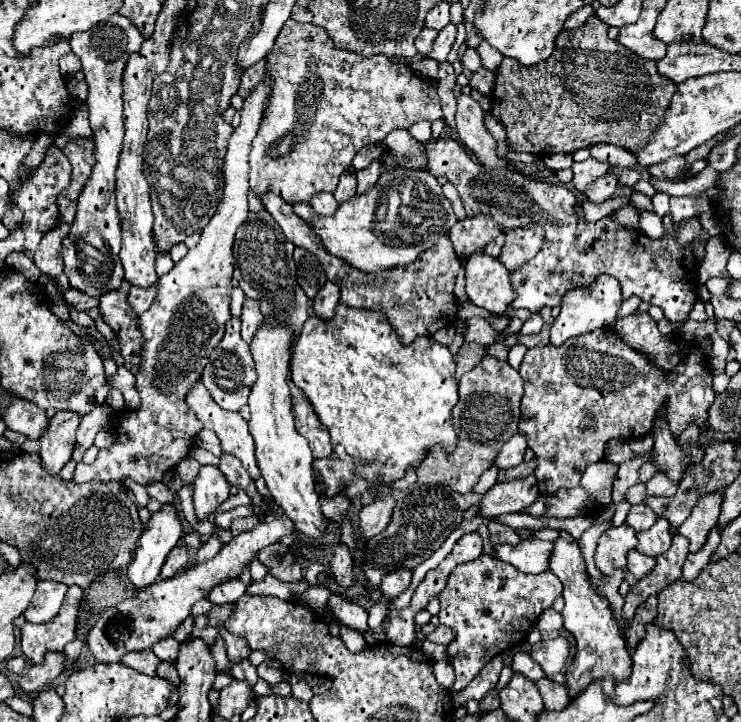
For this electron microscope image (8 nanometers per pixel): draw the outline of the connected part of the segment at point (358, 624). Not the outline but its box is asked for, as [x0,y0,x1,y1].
[329,594,369,634]

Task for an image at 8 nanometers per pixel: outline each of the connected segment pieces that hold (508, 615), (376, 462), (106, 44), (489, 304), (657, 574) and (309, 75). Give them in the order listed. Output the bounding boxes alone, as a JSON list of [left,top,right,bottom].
[[439,554,561,692],[291,304,459,484],[63,16,143,298],[465,254,515,314],[623,534,689,628],[249,18,443,204]]

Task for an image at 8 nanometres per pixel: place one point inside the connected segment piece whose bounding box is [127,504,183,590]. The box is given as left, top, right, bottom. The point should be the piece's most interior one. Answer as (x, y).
(162, 533)

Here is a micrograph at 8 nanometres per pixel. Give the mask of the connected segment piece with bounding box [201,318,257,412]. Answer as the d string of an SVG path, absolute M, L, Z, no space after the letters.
M231 318L227 322L225 328L225 336L219 342L219 346L215 348L215 352L211 352L211 360L207 362L207 368L203 370L201 382L205 384L205 388L209 390L211 398L223 408L223 410L231 410L231 412L239 412L241 406L247 404L251 386L257 380L257 372L255 372L255 364L249 352L249 346L243 342L241 334L239 334L239 318Z

